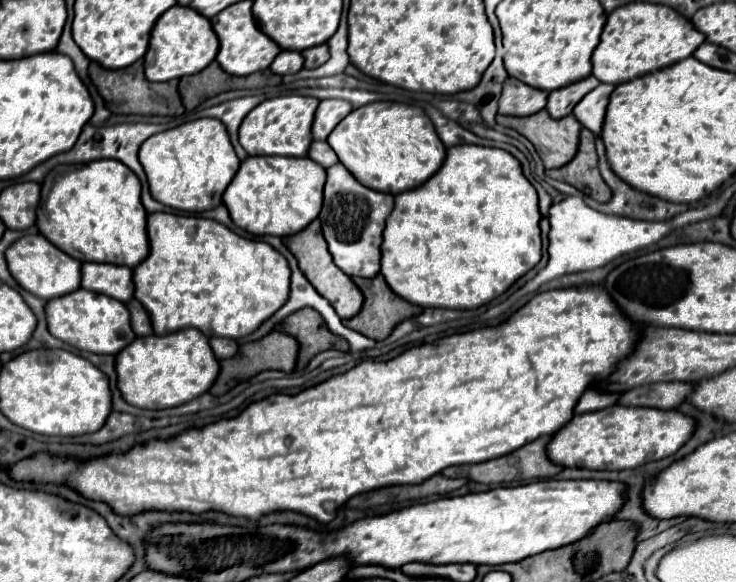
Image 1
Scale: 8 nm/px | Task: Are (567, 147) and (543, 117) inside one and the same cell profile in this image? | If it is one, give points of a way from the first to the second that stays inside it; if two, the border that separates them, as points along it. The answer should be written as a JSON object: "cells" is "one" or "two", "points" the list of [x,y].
{"cells":"one","points":[[545,139]]}

